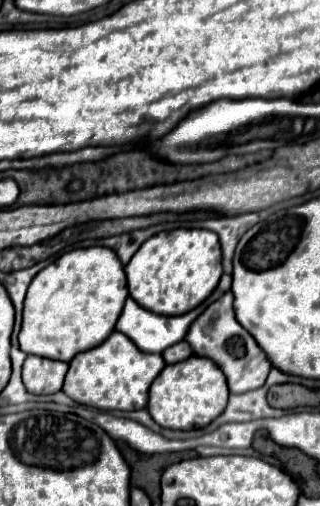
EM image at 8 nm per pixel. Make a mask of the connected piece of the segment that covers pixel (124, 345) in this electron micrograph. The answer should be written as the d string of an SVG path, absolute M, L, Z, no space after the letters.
M115 330L103 344L77 354L69 362L63 392L75 402L99 410L141 410L147 406L151 382L163 368L165 362L161 354L147 354L139 350L131 338Z

